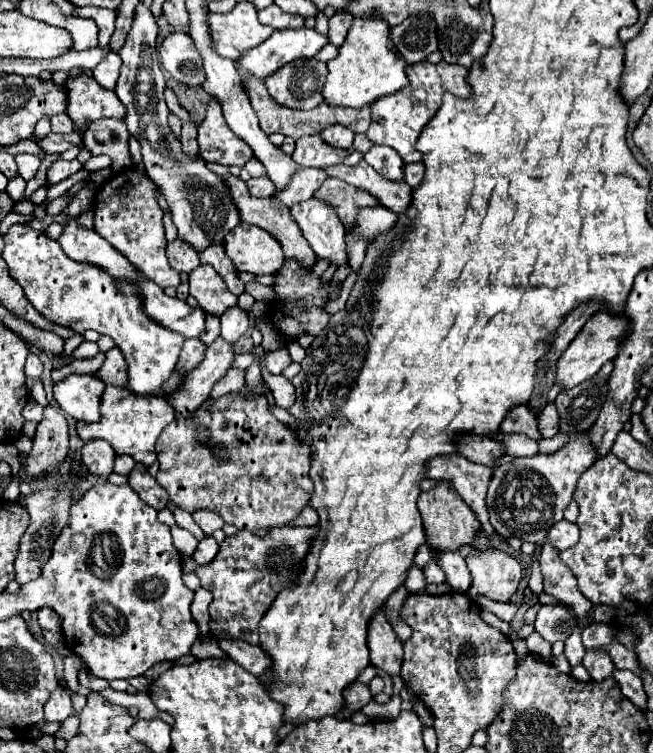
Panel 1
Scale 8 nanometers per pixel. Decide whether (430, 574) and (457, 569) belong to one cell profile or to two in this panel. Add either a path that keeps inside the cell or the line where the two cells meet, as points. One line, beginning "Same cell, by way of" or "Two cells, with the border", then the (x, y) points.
Two cells, with the border (432, 559), (435, 560), (435, 562), (441, 567), (441, 570), (443, 570), (443, 572), (445, 573), (446, 581)

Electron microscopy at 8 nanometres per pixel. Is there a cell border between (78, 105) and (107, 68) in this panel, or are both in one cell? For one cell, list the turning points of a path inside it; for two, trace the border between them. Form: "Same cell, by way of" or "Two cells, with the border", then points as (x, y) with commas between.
Two cells, with the border (91, 72), (93, 78), (95, 78), (95, 80), (101, 86), (104, 86), (107, 90), (115, 91)

